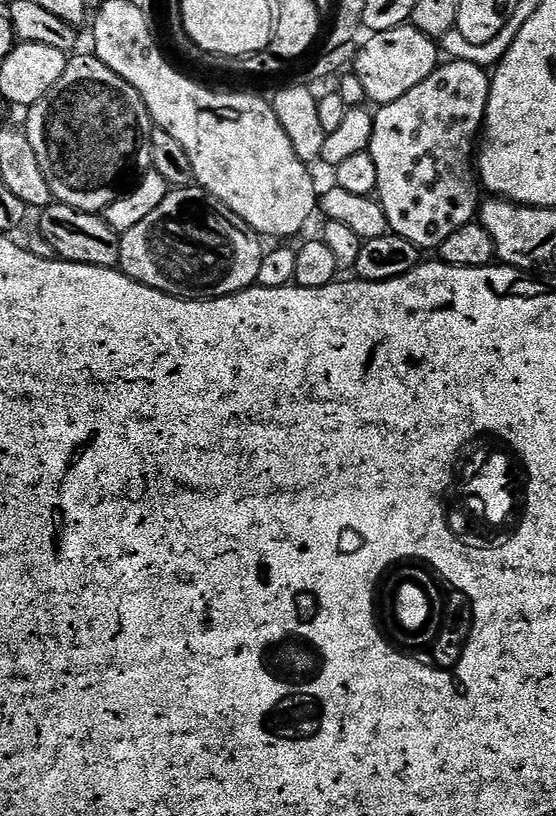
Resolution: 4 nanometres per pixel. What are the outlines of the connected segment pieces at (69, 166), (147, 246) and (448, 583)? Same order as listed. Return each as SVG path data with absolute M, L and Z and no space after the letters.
M95 54L75 56L69 59L62 78L52 91L27 109L26 131L46 174L46 182L50 182L53 197L71 208L100 214L125 192L132 191L144 173L152 168L154 121L142 94L138 94L130 82L114 74L106 62L102 62Z
M180 186L169 191L158 210L121 235L119 267L132 280L172 296L183 296L186 300L212 300L215 296L229 296L257 283L265 254L260 243L261 237L238 218L230 206L199 186Z
M396 556L396 560L388 560L388 564L380 568L376 584L372 584L372 628L376 628L376 636L384 640L384 648L392 648L396 656L404 656L404 660L412 660L412 664L420 664L420 668L428 668L428 672L440 672L440 676L456 680L456 676L460 676L460 664L464 664L464 656L468 656L468 648L472 648L472 636L476 636L476 600L472 600L456 580L451 580L441 568L436 568L428 556Z

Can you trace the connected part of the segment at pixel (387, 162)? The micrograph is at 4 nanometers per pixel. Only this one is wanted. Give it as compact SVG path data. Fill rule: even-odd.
M470 58L452 60L449 64L441 63L434 70L434 74L430 74L430 78L426 78L426 82L418 82L418 86L414 86L414 90L410 90L407 94L402 94L402 98L398 98L398 102L390 102L375 109L374 155L378 166L378 199L388 218L391 235L406 238L406 242L414 242L414 246L418 246L421 250L439 249L440 244L446 242L446 238L450 238L450 234L454 234L454 230L462 230L462 226L471 224L477 219L478 209L482 203L482 195L480 196L482 188L478 183L478 168L474 163L474 157L478 152L478 141L481 139L484 128L484 115L488 112L488 95L492 89L489 73L484 72L487 71Z

